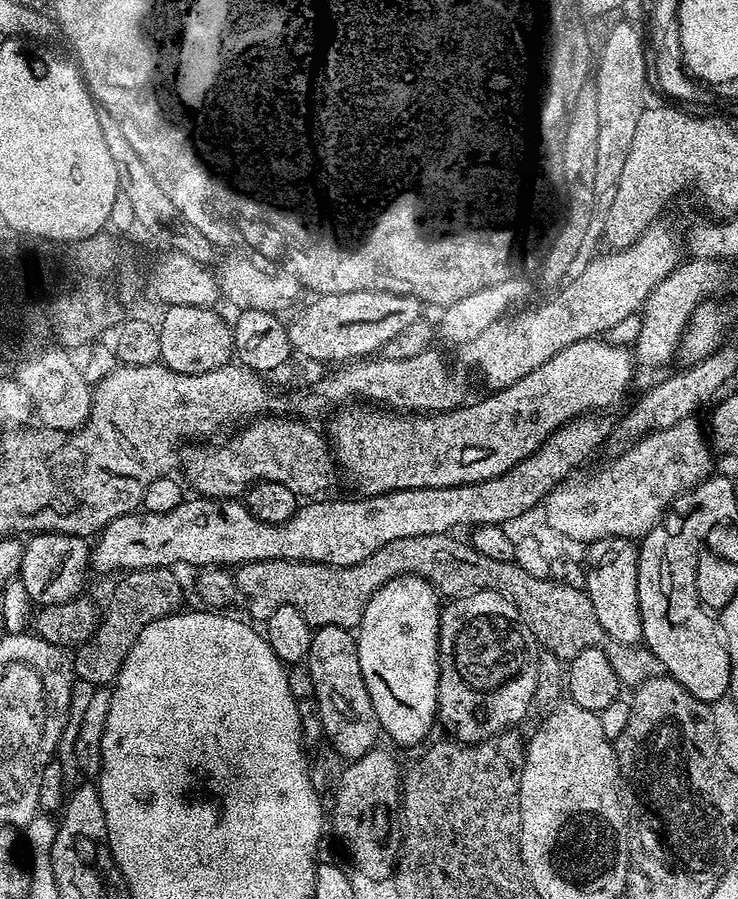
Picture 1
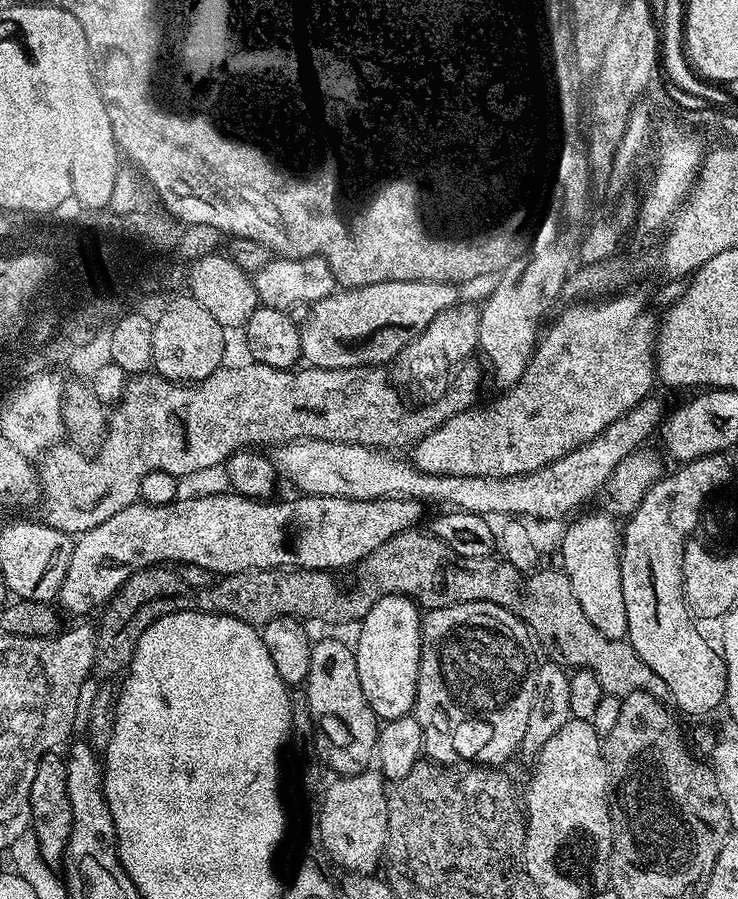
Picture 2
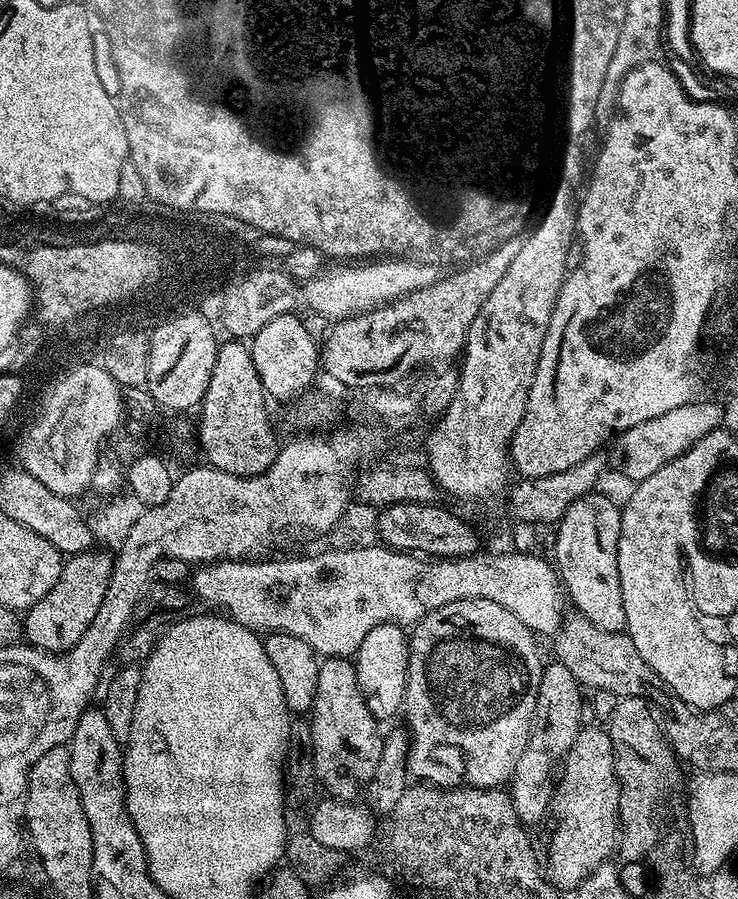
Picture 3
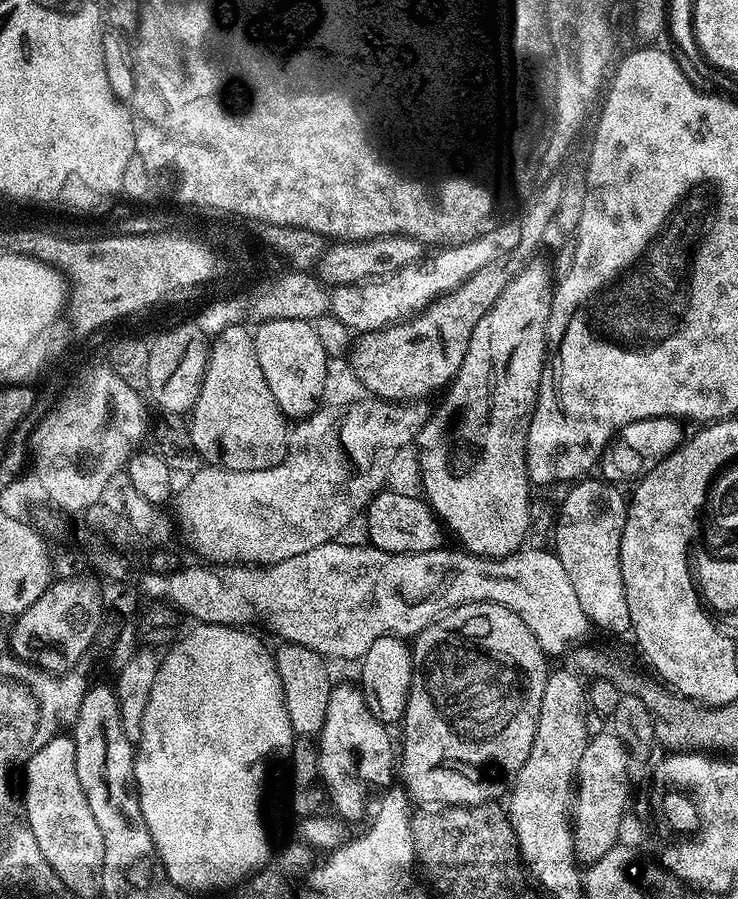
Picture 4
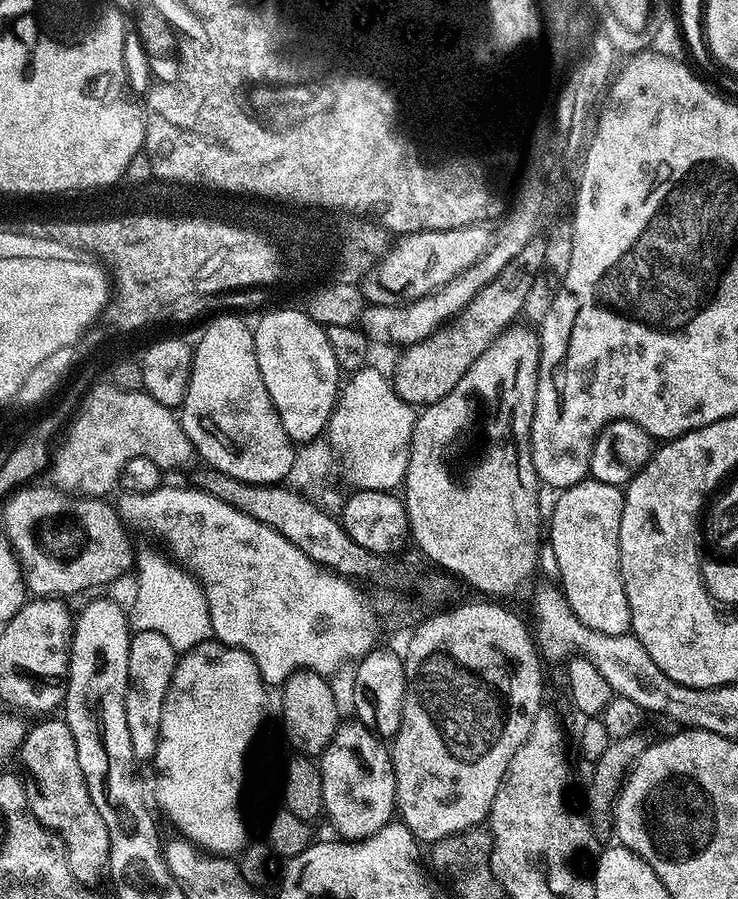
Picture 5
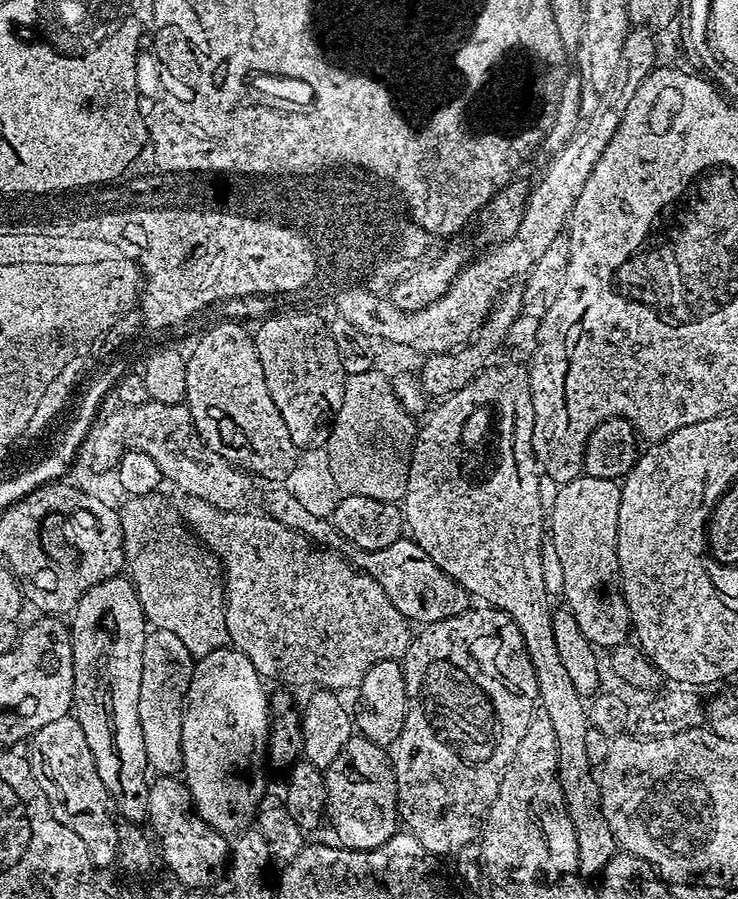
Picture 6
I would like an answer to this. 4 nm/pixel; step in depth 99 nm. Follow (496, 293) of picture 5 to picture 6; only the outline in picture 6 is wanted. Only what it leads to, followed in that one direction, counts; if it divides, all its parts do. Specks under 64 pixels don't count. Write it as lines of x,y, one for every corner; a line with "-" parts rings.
505,287
496,303
493,304
492,311
484,319
484,325
481,326
480,331
476,333
471,342
459,348
454,348
450,352
434,352
423,357
424,365
421,366
420,372
418,371
418,379
421,386
424,387
425,393
429,397
436,396
435,398
443,398
454,394
458,390
462,390
462,386
466,386
475,376
479,376
489,361
491,361
488,359
500,347
502,349
505,347
508,335
510,334
510,326
514,326
514,322
524,311
523,287

